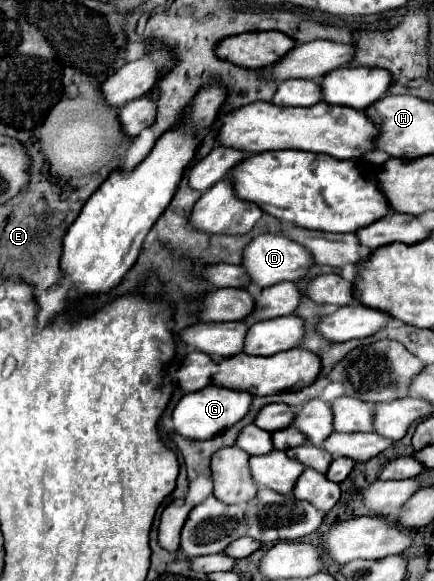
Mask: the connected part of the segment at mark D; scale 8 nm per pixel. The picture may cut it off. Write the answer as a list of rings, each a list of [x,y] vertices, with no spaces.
[[[260,234],[256,236],[244,250],[244,262],[242,266],[246,268],[248,276],[250,276],[250,286],[258,286],[258,288],[268,288],[272,284],[280,284],[280,282],[298,282],[306,276],[306,270],[312,266],[312,254],[308,254],[308,250],[304,250],[304,246],[300,246],[298,242],[292,242],[290,238],[284,236],[276,236],[276,234]]]

